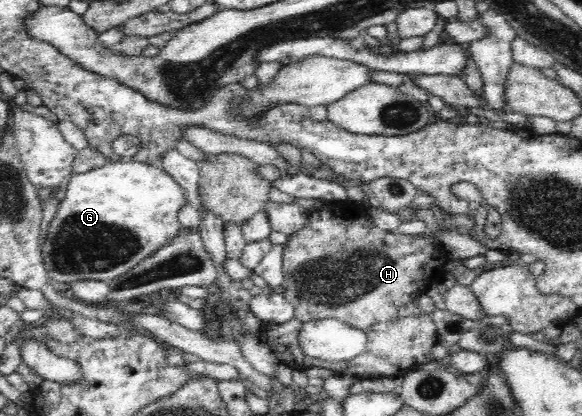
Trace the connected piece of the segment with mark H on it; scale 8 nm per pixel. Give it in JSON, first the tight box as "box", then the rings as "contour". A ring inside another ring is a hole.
{"box":[266,201,477,380],"contour":[[[324,201],[319,208],[323,211],[309,214],[307,226],[290,236],[283,246],[283,294],[292,305],[294,314],[285,323],[266,326],[267,347],[278,357],[280,363],[289,367],[294,364],[305,369],[320,367],[332,371],[334,375],[353,375],[356,379],[363,380],[405,376],[432,359],[432,349],[438,341],[435,320],[419,309],[417,297],[421,297],[431,284],[439,284],[443,280],[442,270],[448,257],[441,235],[471,236],[477,227],[475,216],[459,212],[438,213],[434,228],[426,228],[424,232],[415,235],[405,235],[377,227],[366,213],[350,219],[339,217],[337,213],[329,211],[333,206],[335,203],[332,201]],[[321,319],[332,319],[361,330],[366,335],[365,351],[353,359],[339,362],[327,362],[309,356],[299,344],[299,335],[307,323]]]}

